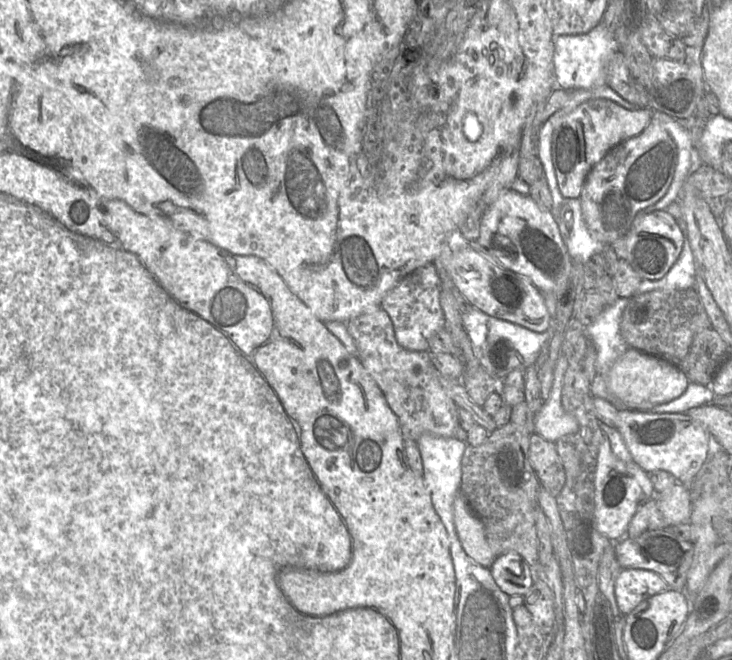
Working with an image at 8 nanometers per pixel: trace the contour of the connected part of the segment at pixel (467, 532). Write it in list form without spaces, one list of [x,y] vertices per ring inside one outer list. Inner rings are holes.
[[[461,493],[455,499],[453,515],[456,531],[465,552],[475,562],[490,570],[501,554],[496,554],[489,545],[482,521]]]

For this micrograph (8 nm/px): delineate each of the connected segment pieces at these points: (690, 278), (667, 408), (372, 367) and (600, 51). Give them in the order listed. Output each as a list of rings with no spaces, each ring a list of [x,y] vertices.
[[[687,231],[682,232],[684,234],[684,244],[675,264],[659,280],[643,279],[636,295],[654,290],[683,290],[694,288],[696,278],[694,257],[689,245]]]
[[[690,382],[685,392],[678,398],[638,411],[654,413],[685,413],[690,408],[704,404],[712,404],[715,396],[715,393],[709,387]]]
[[[383,309],[350,319],[346,327],[356,346],[355,355],[382,390],[399,420],[403,437],[415,441],[423,434],[455,437],[459,426],[458,407],[442,386],[430,352],[410,351],[400,346],[391,318]]]
[[[604,23],[595,26],[587,34],[554,35],[555,51],[553,57],[557,86],[565,90],[590,89],[606,84],[606,66],[618,51],[614,33]]]

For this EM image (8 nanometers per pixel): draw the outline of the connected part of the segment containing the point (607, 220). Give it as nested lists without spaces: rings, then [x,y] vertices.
[[[653,117],[639,135],[610,150],[587,175],[579,197],[583,219],[593,237],[603,243],[612,243],[624,236],[637,214],[667,193],[678,158],[678,147]]]

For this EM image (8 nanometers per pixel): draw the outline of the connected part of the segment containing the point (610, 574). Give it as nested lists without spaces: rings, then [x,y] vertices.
[[[615,542],[605,549],[598,568],[598,586],[601,594],[608,600],[612,611],[616,617],[621,616],[616,596],[615,583],[623,570],[619,564],[615,552]]]

